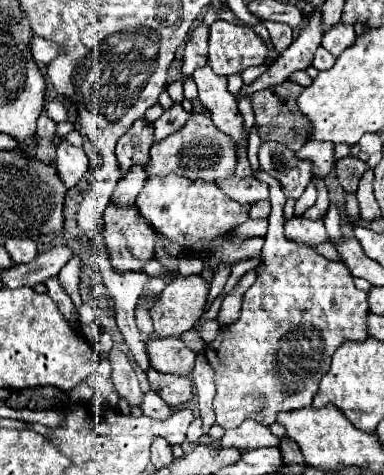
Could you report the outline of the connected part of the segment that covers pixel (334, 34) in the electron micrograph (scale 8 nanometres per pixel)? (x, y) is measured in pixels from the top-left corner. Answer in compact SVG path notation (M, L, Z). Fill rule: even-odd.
M337 24L337 26L333 26L329 32L325 32L321 46L323 46L325 50L329 50L335 58L339 58L341 52L343 52L345 48L349 48L353 42L355 42L355 30L353 30L353 26Z

